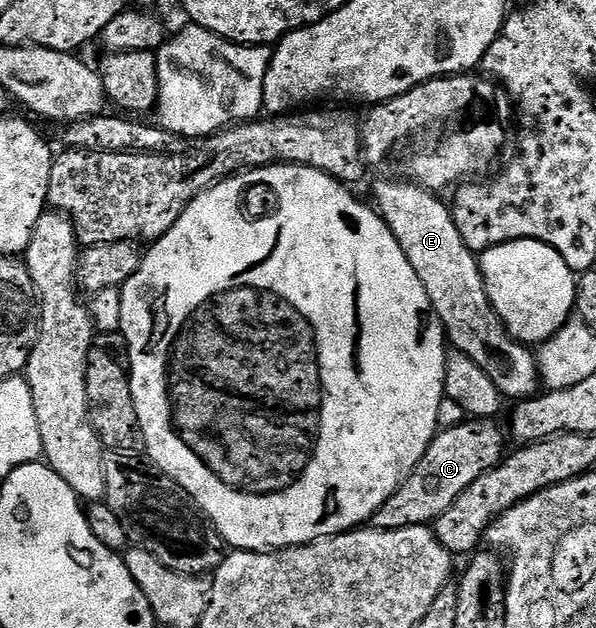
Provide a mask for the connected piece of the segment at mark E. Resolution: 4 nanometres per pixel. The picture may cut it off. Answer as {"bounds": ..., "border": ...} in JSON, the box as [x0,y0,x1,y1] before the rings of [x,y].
{"bounds":[374,178,541,402],"border":[[[387,178],[374,182],[374,207],[389,230],[393,230],[393,238],[397,238],[401,250],[405,250],[409,266],[421,278],[421,286],[425,286],[425,294],[429,294],[429,302],[433,302],[433,310],[443,324],[448,345],[468,356],[497,386],[500,397],[508,396],[511,402],[530,400],[541,388],[536,353],[528,345],[511,339],[507,327],[493,310],[489,294],[485,294],[479,256],[465,246],[450,207],[443,205],[436,193],[419,184],[392,182]]]}

